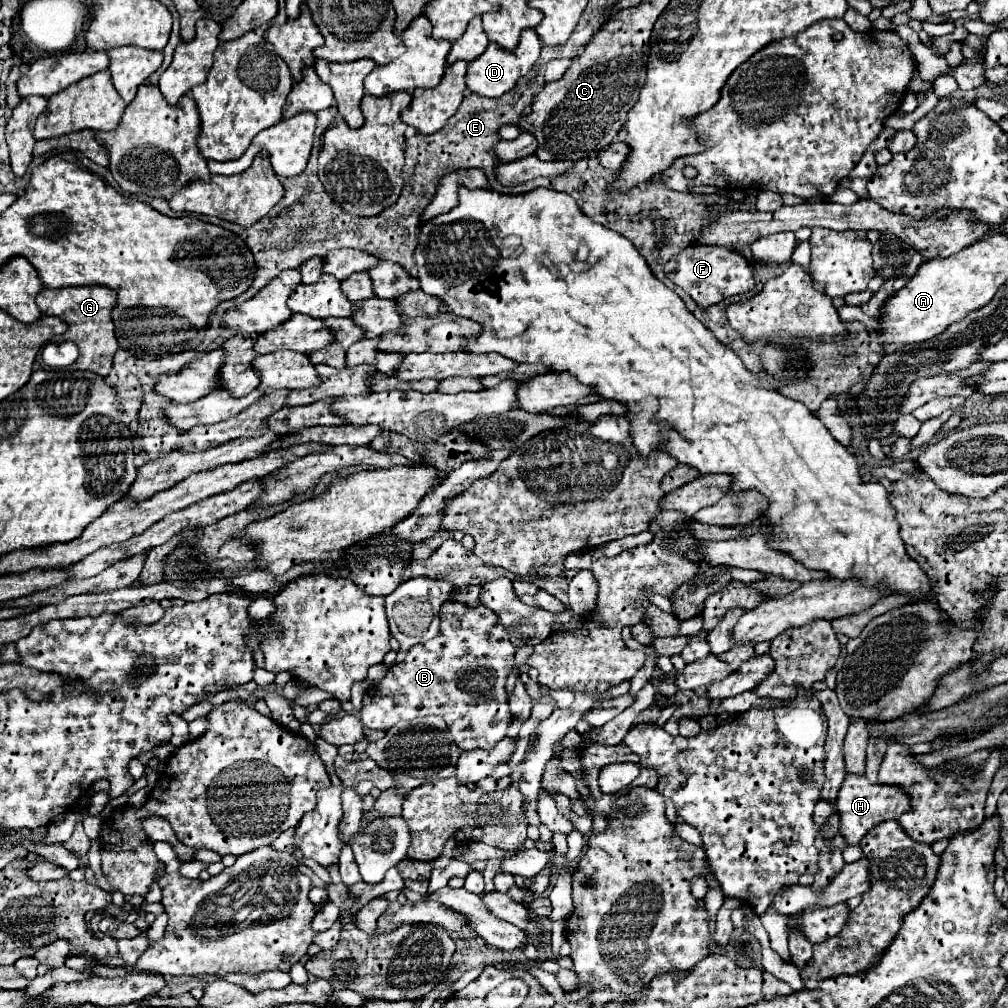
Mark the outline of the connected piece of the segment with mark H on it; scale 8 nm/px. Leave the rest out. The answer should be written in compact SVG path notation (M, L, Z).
M848 773L836 797L836 809L840 815L840 835L848 841L848 845L856 845L874 825L888 819L898 819L904 811L908 811L910 797L900 785L868 785L866 775Z

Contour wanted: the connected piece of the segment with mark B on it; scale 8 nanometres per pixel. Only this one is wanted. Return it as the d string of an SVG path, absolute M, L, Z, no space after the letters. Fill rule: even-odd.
M448 599L440 607L440 631L434 639L420 643L408 649L406 659L396 663L388 669L386 677L366 691L364 703L360 709L360 719L368 729L390 729L398 721L412 721L416 717L426 715L440 715L454 741L460 749L492 749L506 733L512 713L508 709L508 695L506 695L506 679L514 667L514 645L508 639L500 617L488 609L486 605L468 607L454 599ZM496 701L498 705L472 705L472 703L488 703Z

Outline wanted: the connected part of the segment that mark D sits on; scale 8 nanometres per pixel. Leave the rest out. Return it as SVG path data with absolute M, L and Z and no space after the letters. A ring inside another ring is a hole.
M526 29L520 35L520 43L514 51L504 51L498 43L490 43L488 49L478 59L468 63L468 71L466 71L468 89L472 93L484 95L484 97L494 97L494 99L502 97L506 91L510 91L516 85L516 81L520 77L524 77L532 69L532 65L540 57L540 49L542 49L542 43L540 43L538 33L534 29Z

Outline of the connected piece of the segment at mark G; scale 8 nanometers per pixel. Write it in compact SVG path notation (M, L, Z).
M102 285L90 287L62 287L62 289L48 289L44 287L36 295L36 305L44 315L56 315L68 323L68 331L60 337L64 341L72 341L80 349L80 357L72 365L74 369L86 369L96 375L106 377L112 367L112 357L118 349L118 341L114 335L112 323L112 309L116 307L116 293Z

